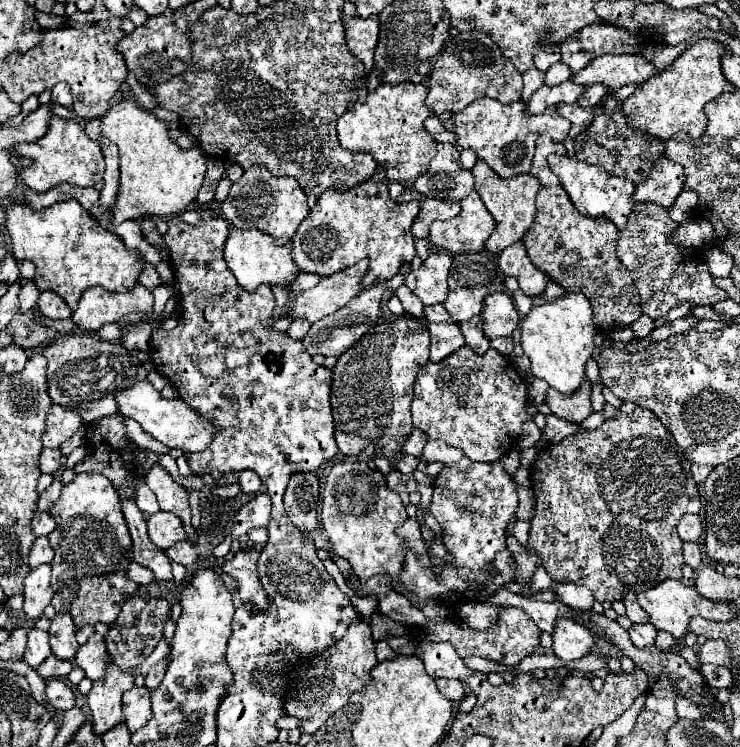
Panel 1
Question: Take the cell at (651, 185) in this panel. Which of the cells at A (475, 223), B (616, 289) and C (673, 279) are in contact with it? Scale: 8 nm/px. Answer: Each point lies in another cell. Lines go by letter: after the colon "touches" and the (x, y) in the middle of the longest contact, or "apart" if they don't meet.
A: apart
B: apart
C: touches (653, 203)

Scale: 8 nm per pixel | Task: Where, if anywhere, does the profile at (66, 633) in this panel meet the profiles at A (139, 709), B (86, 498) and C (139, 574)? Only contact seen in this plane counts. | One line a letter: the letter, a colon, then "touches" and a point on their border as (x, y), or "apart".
A: apart
B: touches (71, 617)
C: apart

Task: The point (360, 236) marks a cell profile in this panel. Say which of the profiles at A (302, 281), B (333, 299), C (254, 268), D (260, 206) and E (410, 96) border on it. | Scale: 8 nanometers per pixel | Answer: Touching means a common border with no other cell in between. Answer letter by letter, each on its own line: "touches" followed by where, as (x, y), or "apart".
A: touches (312, 272)
B: touches (333, 273)
C: touches (293, 258)
D: touches (299, 225)
E: touches (385, 172)

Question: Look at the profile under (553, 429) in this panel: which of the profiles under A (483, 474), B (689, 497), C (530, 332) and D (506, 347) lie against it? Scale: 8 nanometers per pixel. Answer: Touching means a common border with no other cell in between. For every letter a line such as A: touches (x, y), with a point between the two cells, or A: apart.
A: apart
B: touches (563, 438)
C: apart
D: apart

